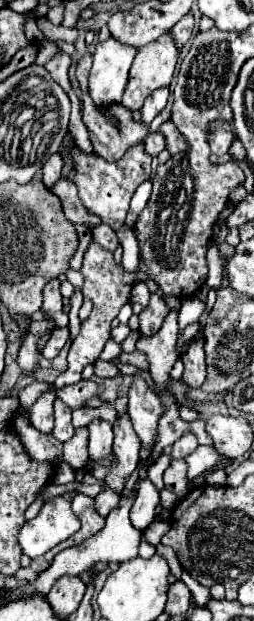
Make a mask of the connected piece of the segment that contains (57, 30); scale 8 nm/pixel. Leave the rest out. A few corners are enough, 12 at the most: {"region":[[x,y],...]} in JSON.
{"region":[[46,16],[36,23],[53,42],[74,44],[77,29],[53,25]]}

